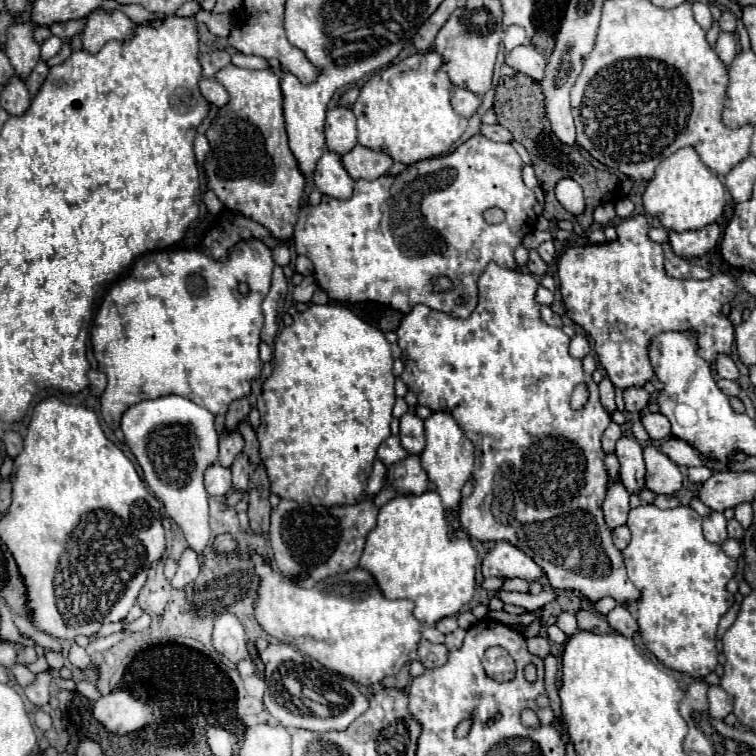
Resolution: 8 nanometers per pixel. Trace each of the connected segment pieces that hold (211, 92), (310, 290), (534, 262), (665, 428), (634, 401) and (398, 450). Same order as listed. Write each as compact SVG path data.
M201 80L199 88L201 88L201 94L205 96L205 100L215 104L215 106L219 106L219 108L223 108L229 102L227 90L219 82L215 82L215 80Z
M312 274L306 276L301 285L295 287L292 297L294 303L308 303L316 290L316 281Z
M529 250L529 262L527 262L527 270L535 276L543 276L547 272L547 264L541 260L541 256L535 250Z
M643 414L641 418L647 434L651 436L651 440L665 440L671 436L671 426L669 420L663 414Z
M633 386L633 388L627 388L623 392L625 396L625 410L631 412L631 414L641 414L645 408L647 408L647 402L649 402L649 394L645 392L645 388L641 386Z
M389 436L387 440L381 442L381 446L377 448L377 458L385 464L385 466L391 466L395 464L397 460L403 460L407 454L407 450L401 446L401 440L399 436Z

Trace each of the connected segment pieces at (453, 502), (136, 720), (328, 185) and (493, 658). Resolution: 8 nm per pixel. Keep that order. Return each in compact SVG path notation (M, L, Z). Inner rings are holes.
M437 410L425 420L425 438L427 438L427 446L421 452L421 464L425 464L425 472L429 472L431 484L441 494L447 512L451 512L453 508L459 506L461 488L471 476L475 462L475 448L471 440L463 434L457 420L451 416L451 412L445 410Z
M113 690L95 702L93 716L109 732L129 734L147 726L153 712L147 700L135 698L129 690Z
M325 150L325 154L319 158L315 172L313 172L313 180L315 180L315 186L323 194L339 198L339 200L347 200L351 196L353 182L355 182L347 174L347 170L341 162L341 156L335 152L329 152L329 150Z
M499 646L495 648L489 648L483 658L481 658L481 664L487 672L487 676L495 678L497 682L509 682L513 680L515 676L515 664L513 664L513 658Z

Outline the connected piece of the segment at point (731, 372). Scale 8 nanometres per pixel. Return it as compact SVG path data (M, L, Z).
M719 356L715 370L717 370L719 378L727 378L727 380L733 380L733 382L739 380L739 368L735 366L733 358L729 358L729 356Z

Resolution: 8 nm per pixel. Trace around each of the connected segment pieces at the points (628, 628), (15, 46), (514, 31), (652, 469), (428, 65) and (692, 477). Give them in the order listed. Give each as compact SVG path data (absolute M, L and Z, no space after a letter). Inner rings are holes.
M615 606L609 614L607 614L607 622L613 630L617 630L623 636L633 636L635 632L639 632L639 624L637 620L629 614L629 610L625 606Z
M17 22L7 30L5 52L17 76L21 76L23 80L29 76L41 56L41 44L33 38L33 30L35 26L31 22Z
M509 26L505 36L503 36L503 46L507 52L511 52L513 48L521 46L521 44L527 44L527 38L525 38L525 30L521 26Z
M653 444L643 448L643 456L645 456L645 466L647 466L647 476L645 476L647 488L655 494L675 494L683 484L679 466L671 462L669 456L665 456Z
M429 50L381 68L371 76L351 108L357 118L359 144L371 150L385 148L395 162L403 164L447 154L465 132L467 120L453 110L451 94L455 86L443 70L443 64L445 58Z
M703 466L701 468L689 468L689 472L687 472L687 478L693 484L703 484L709 476L711 476L711 472L707 468L703 468Z

